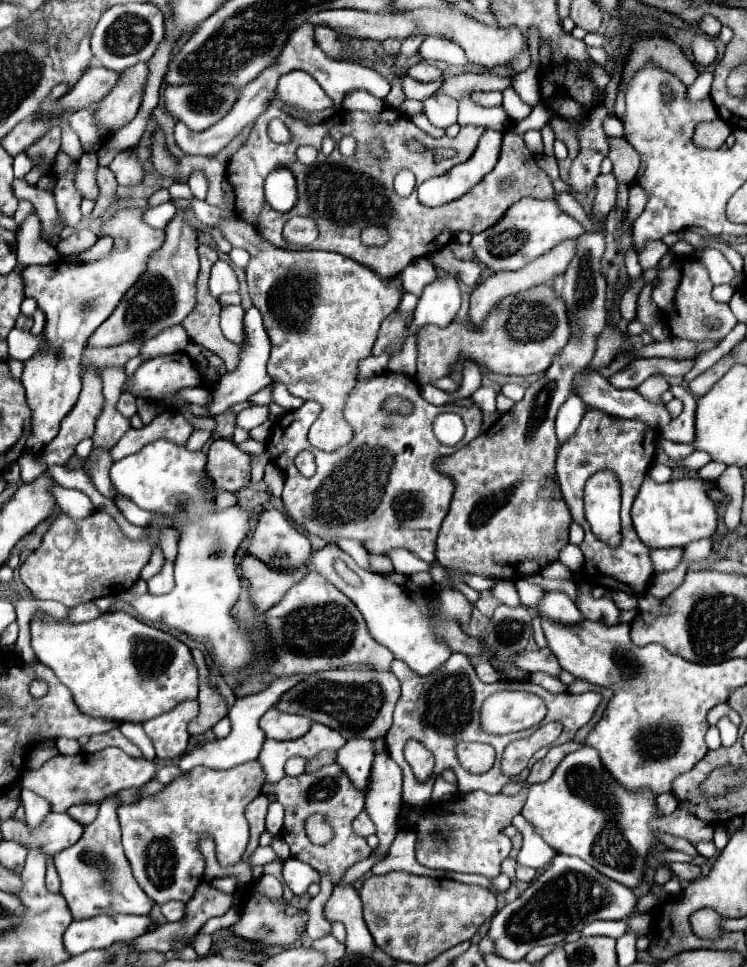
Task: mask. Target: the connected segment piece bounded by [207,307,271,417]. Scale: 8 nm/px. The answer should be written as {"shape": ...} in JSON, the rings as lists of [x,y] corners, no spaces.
{"shape":[[[251,307],[247,313],[245,313],[245,319],[243,319],[243,327],[245,327],[245,345],[241,345],[241,357],[239,357],[239,365],[235,371],[229,371],[225,373],[219,383],[215,387],[211,387],[213,391],[213,403],[207,407],[211,411],[211,415],[219,415],[219,413],[225,413],[231,405],[235,403],[241,403],[241,401],[247,401],[249,395],[261,391],[263,387],[267,387],[271,383],[271,379],[267,377],[267,361],[269,361],[269,353],[271,353],[271,341],[269,341],[269,335],[263,327],[263,317],[261,313]]]}

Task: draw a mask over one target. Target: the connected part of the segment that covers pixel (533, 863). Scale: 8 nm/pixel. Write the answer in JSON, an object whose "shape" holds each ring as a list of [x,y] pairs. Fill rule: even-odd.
{"shape":[[[517,815],[513,819],[513,825],[523,835],[523,847],[521,847],[519,855],[515,857],[517,865],[525,865],[525,867],[533,867],[533,869],[543,869],[545,865],[549,865],[551,863],[551,855],[555,851],[535,833],[533,823],[529,823],[527,819]]]}

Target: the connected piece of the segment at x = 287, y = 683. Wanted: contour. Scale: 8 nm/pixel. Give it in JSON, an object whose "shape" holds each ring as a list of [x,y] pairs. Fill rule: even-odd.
{"shape":[[[295,675],[295,677],[285,677],[285,679],[275,679],[265,691],[261,693],[255,693],[255,695],[247,695],[247,697],[241,697],[235,701],[235,719],[231,719],[231,733],[229,737],[225,739],[215,739],[215,741],[209,741],[209,743],[203,743],[203,745],[197,745],[191,753],[185,753],[181,759],[179,759],[179,767],[183,771],[191,771],[195,767],[207,767],[207,769],[231,769],[231,767],[237,767],[241,763],[247,763],[247,761],[255,761],[261,753],[261,747],[265,743],[265,733],[261,731],[259,727],[259,719],[261,715],[273,707],[273,703],[279,701],[279,697],[289,691],[293,685],[297,685],[299,681],[307,679],[307,675]]]}

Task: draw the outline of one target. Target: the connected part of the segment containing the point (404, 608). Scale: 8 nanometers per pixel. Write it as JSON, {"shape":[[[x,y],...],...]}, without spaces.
{"shape":[[[327,545],[313,553],[313,569],[319,571],[329,583],[333,583],[339,591],[343,591],[357,605],[357,609],[363,613],[363,619],[367,623],[371,637],[377,643],[391,649],[391,653],[397,659],[405,661],[415,673],[419,673],[423,677],[433,673],[437,667],[441,667],[449,659],[449,655],[453,653],[451,647],[433,629],[441,621],[455,621],[459,627],[469,623],[473,605],[465,599],[465,595],[461,595],[455,589],[445,589],[445,591],[423,589],[417,583],[413,583],[409,575],[395,573],[395,571],[381,575],[381,573],[365,571],[357,565],[355,565],[355,571],[361,579],[361,587],[353,587],[353,585],[347,585],[335,573],[333,561],[337,557],[339,557],[339,547]]]}

